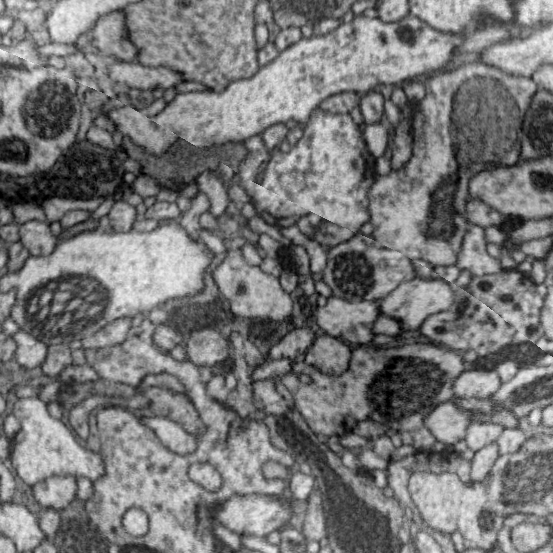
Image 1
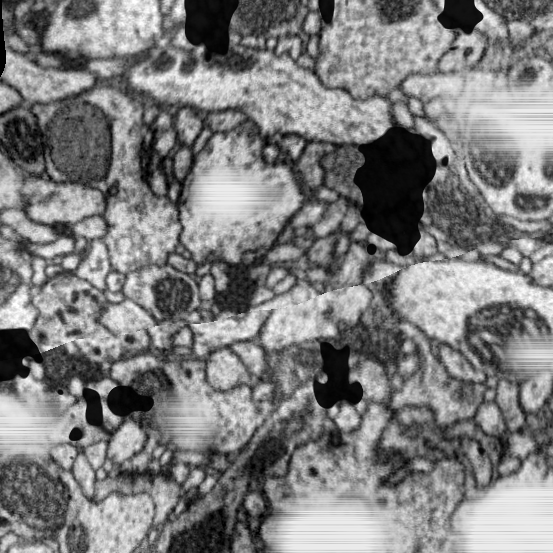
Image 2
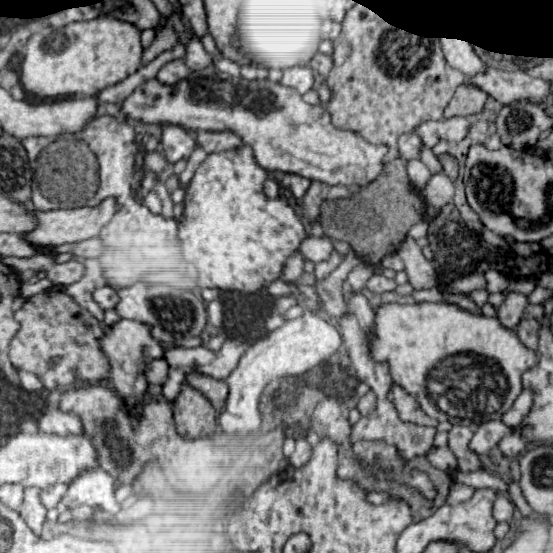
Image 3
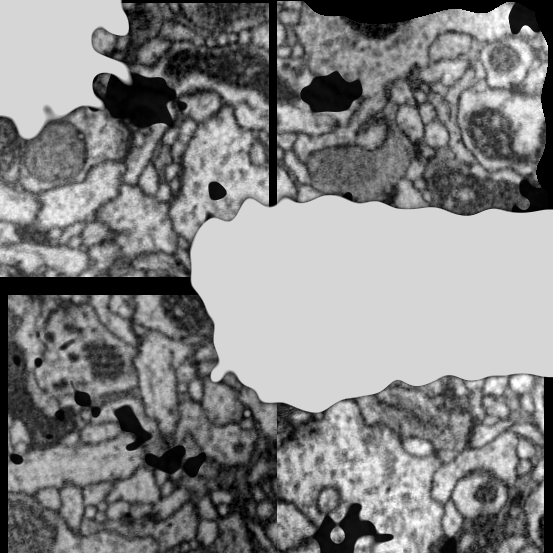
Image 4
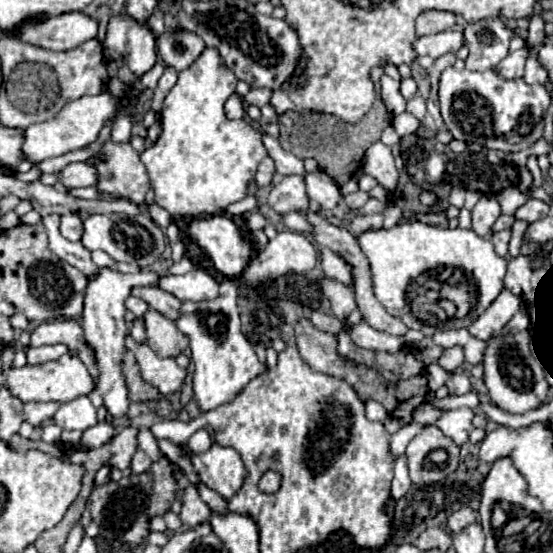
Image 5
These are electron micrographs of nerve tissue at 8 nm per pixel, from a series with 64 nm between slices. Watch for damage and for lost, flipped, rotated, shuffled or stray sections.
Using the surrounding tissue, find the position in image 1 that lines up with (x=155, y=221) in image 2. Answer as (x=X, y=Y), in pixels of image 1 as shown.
(x=400, y=202)

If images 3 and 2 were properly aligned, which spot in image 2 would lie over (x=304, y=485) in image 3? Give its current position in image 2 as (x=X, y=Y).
(x=351, y=446)

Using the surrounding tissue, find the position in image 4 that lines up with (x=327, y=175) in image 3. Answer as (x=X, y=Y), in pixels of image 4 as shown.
(x=312, y=127)

